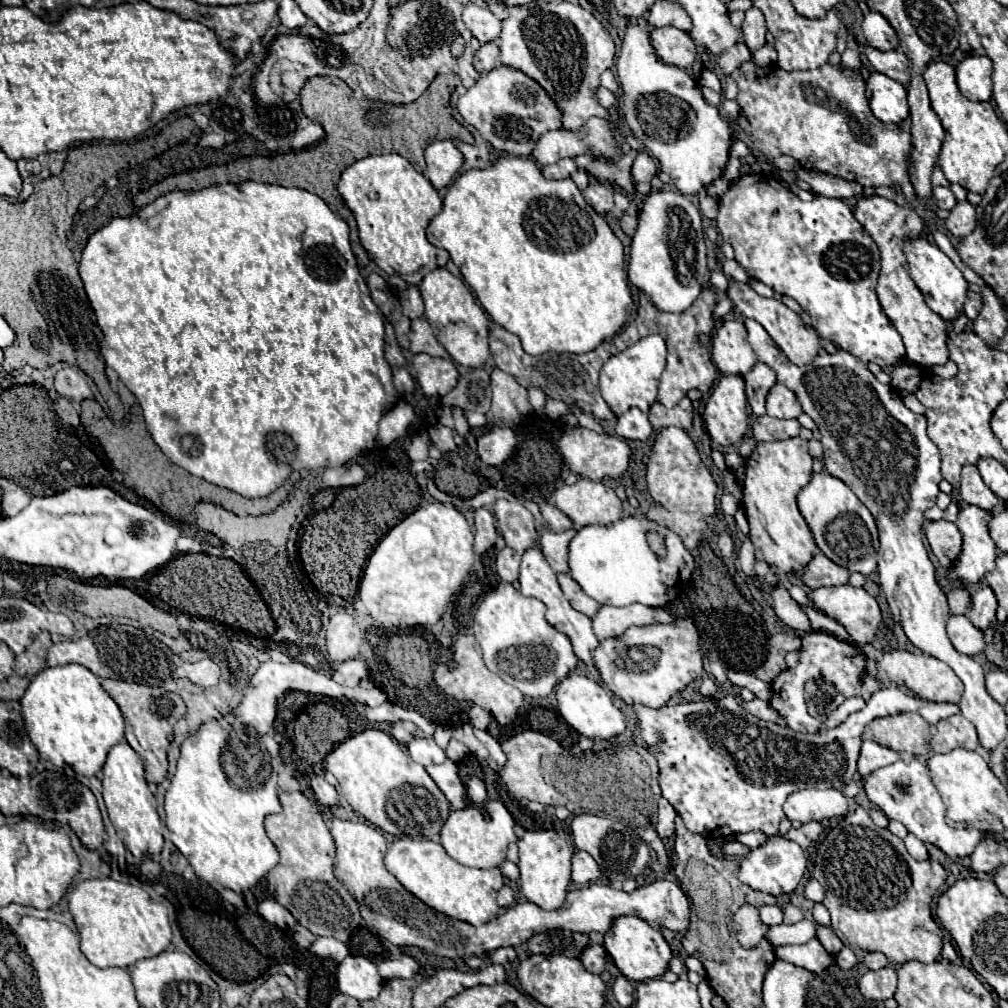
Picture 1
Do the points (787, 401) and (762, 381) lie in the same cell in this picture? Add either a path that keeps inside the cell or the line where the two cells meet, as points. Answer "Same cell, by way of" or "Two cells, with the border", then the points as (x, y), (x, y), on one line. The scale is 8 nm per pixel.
Two cells, with the border (766, 415), (767, 394), (769, 394), (769, 390), (771, 390), (771, 388), (773, 388), (773, 386), (778, 381)

